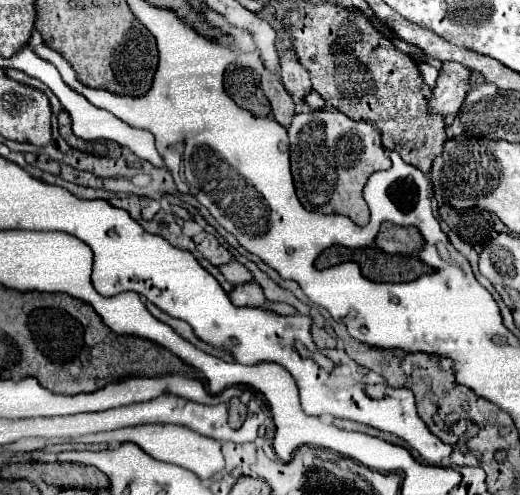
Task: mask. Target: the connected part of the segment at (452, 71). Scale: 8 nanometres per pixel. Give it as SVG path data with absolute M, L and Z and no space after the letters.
M454 61L444 63L444 67L436 79L436 85L432 89L432 97L428 101L428 111L432 111L432 115L442 115L442 117L456 113L470 89L468 75L470 75L470 71L464 65L454 63Z

